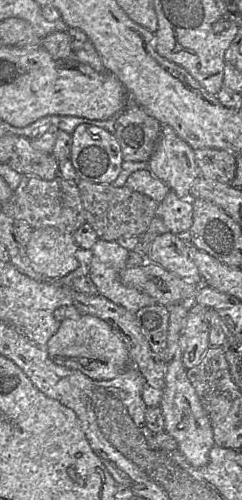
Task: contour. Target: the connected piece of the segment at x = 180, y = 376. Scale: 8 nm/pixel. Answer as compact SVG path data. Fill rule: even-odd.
M193 300L192 302L175 304L168 307L169 328L164 356L165 388L163 389L160 408L164 418L164 431L177 442L177 451L180 452L192 466L202 467L209 462L209 452L214 446L213 430L210 419L187 377L187 369L182 362L182 329L186 323L188 308L194 303Z

